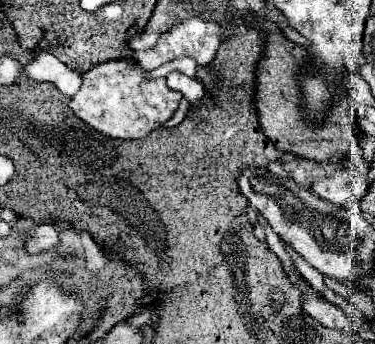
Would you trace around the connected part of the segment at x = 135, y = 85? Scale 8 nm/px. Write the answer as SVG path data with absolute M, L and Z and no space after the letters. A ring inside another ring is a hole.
M109 60L97 64L81 75L81 90L69 97L69 106L77 118L105 136L133 140L145 138L151 130L159 128L179 108L181 94L165 86L165 78L145 80L143 68L137 62Z

